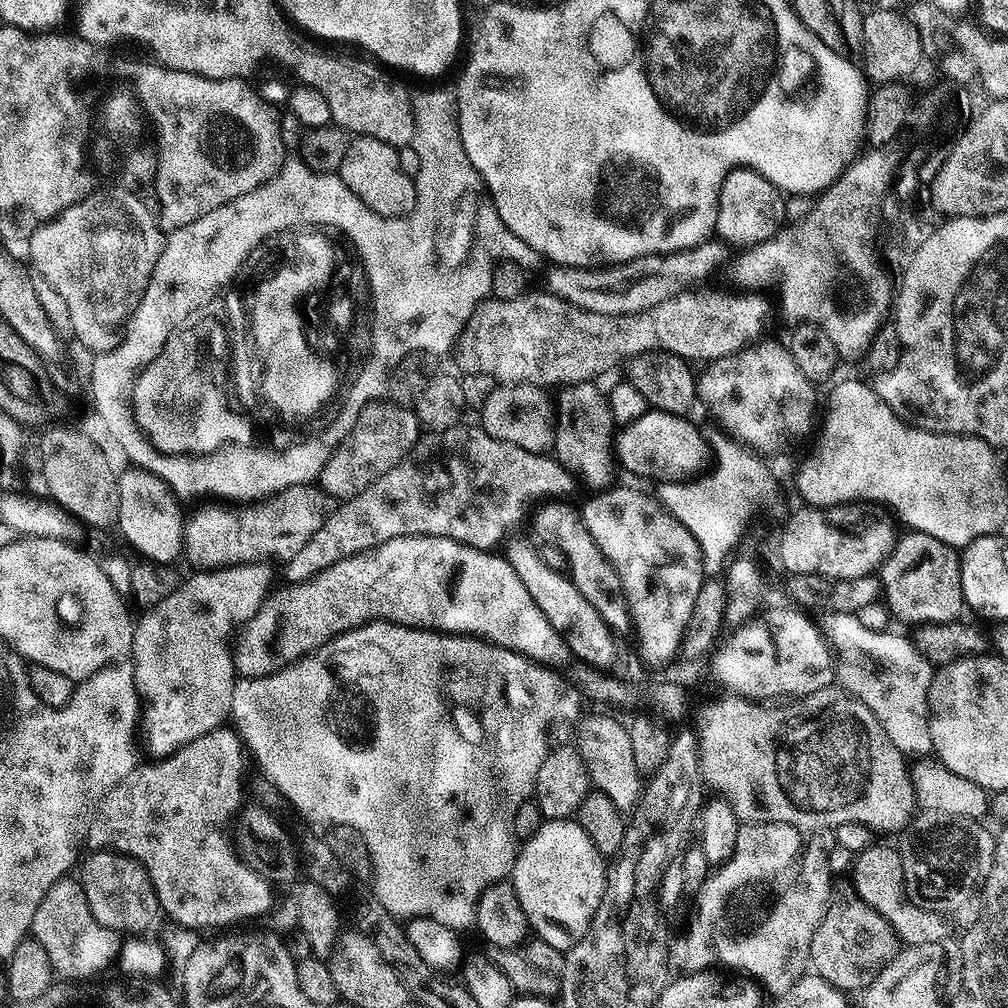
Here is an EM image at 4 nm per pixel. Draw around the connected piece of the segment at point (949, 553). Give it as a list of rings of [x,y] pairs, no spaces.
[[[911,530],[905,531],[904,533],[897,539],[896,545],[894,546],[894,550],[890,553],[887,558],[885,558],[883,564],[880,565],[878,569],[878,575],[880,578],[880,583],[882,585],[882,596],[888,605],[889,613],[893,617],[896,616],[900,620],[905,620],[906,623],[912,624],[911,626],[919,626],[921,624],[945,624],[946,622],[950,622],[951,620],[957,619],[961,614],[960,611],[965,611],[966,605],[964,602],[964,595],[962,594],[962,574],[960,573],[960,552],[955,548],[951,548],[949,544],[946,542],[942,542],[938,538],[930,538],[930,534],[926,534],[925,532],[913,532]]]

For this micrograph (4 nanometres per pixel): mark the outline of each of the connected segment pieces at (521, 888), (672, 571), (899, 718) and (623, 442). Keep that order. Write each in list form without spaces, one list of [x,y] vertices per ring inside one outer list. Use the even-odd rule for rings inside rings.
[[[575,819],[545,820],[529,840],[519,845],[510,883],[526,910],[528,927],[550,946],[567,950],[586,934],[598,902],[602,902],[606,860],[586,838]]]
[[[613,486],[595,493],[593,500],[582,504],[582,515],[590,538],[598,542],[598,550],[612,563],[618,578],[622,582],[624,597],[628,603],[628,619],[631,631],[636,631],[634,652],[641,665],[660,668],[671,662],[680,652],[680,643],[684,640],[684,627],[690,622],[690,610],[694,610],[694,598],[702,590],[706,573],[704,559],[698,542],[682,522],[675,520],[667,508],[655,495],[647,496],[636,488]]]
[[[847,610],[825,611],[823,615],[818,627],[834,653],[834,676],[839,687],[871,710],[882,730],[886,730],[886,738],[890,738],[900,752],[912,758],[927,757],[932,752],[928,691],[933,665],[918,654],[907,635],[899,636],[895,630],[866,630]]]
[[[650,410],[642,418],[623,425],[614,440],[619,467],[632,476],[645,476],[655,482],[687,482],[699,477],[705,471],[704,463],[709,463],[710,449],[705,433],[688,420],[683,415]]]

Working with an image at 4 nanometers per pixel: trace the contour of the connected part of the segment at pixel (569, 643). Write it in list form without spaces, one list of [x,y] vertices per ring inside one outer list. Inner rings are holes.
[[[516,534],[507,537],[506,559],[510,562],[510,566],[514,566],[514,574],[522,578],[522,586],[526,586],[530,598],[534,598],[534,606],[538,606],[538,610],[546,614],[546,622],[554,626],[562,642],[566,642],[566,646],[579,663],[586,664],[590,668],[608,670],[618,648],[615,646],[614,633],[602,618],[602,614],[598,614],[598,610],[594,610],[594,606],[590,606],[590,602],[582,598],[578,586],[574,586],[574,582],[568,579],[565,573],[550,570],[550,566],[542,562],[537,545],[531,539],[528,541],[524,536],[514,535]]]

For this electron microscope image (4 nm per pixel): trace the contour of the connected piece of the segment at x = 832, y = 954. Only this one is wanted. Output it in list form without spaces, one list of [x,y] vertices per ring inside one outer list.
[[[855,894],[831,901],[810,946],[810,968],[815,975],[845,993],[859,993],[896,957],[898,941],[890,922]]]

